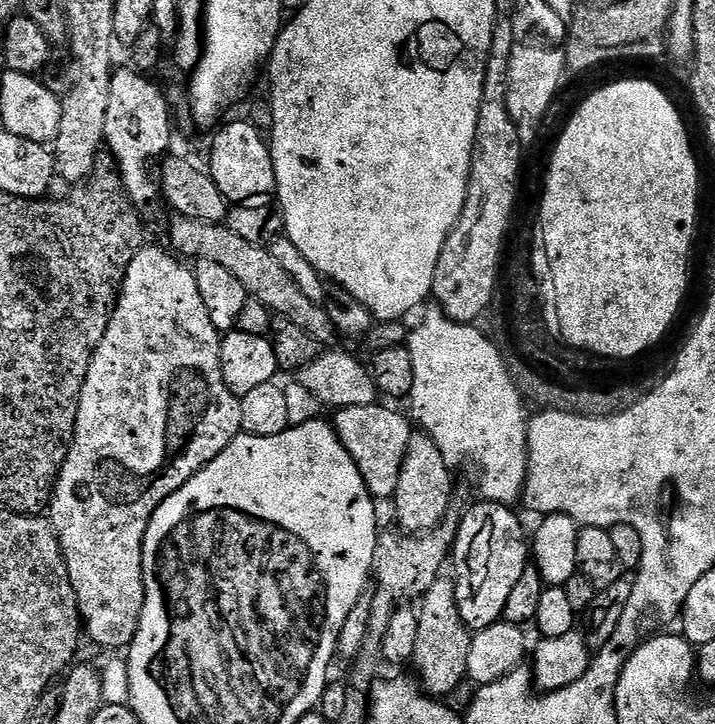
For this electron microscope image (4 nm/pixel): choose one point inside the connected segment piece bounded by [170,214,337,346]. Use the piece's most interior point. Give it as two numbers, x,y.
254,266

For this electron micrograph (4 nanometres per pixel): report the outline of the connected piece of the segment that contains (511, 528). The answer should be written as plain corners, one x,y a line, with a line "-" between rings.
492,500
479,502
467,513
460,517
460,529
456,535
456,545
452,548
451,563
456,563
456,597
458,608
462,614
462,620
466,626
478,633
486,626
497,623
503,617
506,610
506,602
510,598
518,578
530,566
530,540
524,537
524,528
520,525
518,517
512,513
513,509
507,504
495,504

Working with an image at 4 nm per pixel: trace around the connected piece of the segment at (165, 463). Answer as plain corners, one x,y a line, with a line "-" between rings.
145,246
130,262
126,270
124,284
120,288
120,299
117,300
112,316
108,319
106,334
102,334
102,342
98,342
98,350
94,350
94,358
90,362
90,370
86,374
86,382
82,386
82,394
78,402
78,418
76,433
68,451
66,462
56,480
56,490
52,494
50,519
56,528
56,536
64,551
66,570
70,574
70,582
74,586
74,594
80,603
80,618
83,631
100,648
127,649
140,625
140,615
144,605
144,535
150,526
152,516
158,506
170,494
174,494
193,474
201,472
206,465
230,442
242,432
242,406
240,397
226,386
222,378
222,362
220,361
221,333
210,322
210,314
206,314
206,305
202,302
202,294
198,294
198,282
195,271
188,268
183,259
177,258
171,251
163,252
160,248

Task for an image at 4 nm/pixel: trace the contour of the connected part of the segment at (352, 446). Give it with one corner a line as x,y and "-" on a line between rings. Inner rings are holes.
383,403
341,408
335,413
334,427
340,441
346,446
350,458
358,466
373,500
391,501
398,490
398,478
402,474
402,462
414,434
414,424
407,415
383,408

